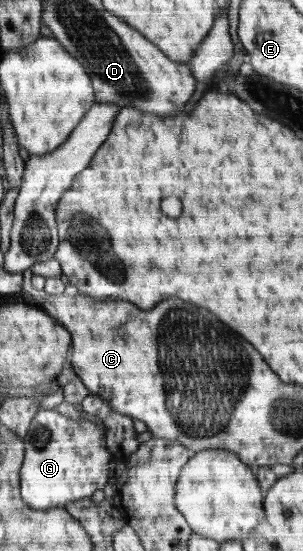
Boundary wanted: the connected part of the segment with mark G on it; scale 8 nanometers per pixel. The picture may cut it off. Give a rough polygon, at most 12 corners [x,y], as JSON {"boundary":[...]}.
{"boundary":[[38,410],[22,497],[46,511],[104,490],[105,425]]}

